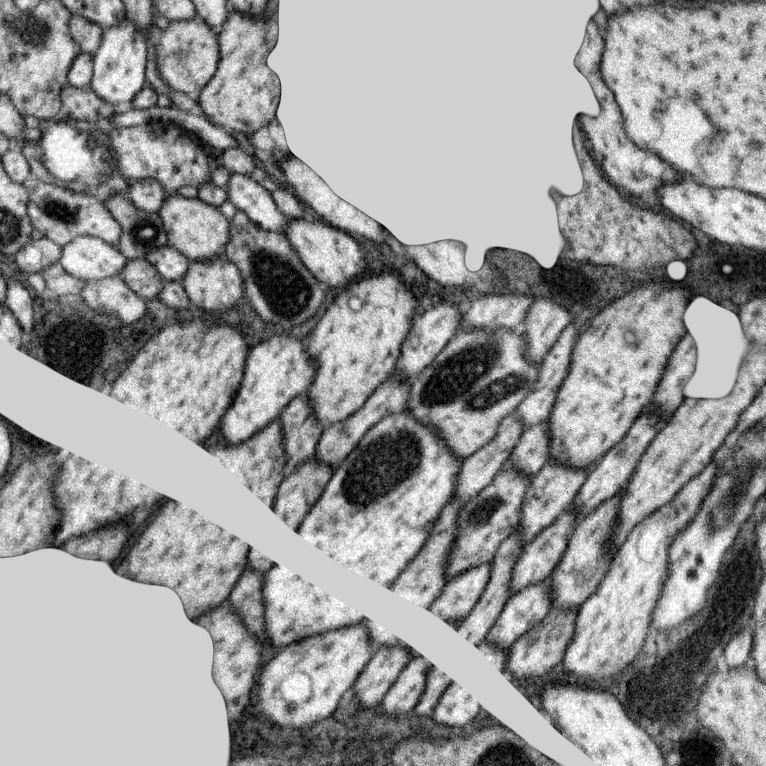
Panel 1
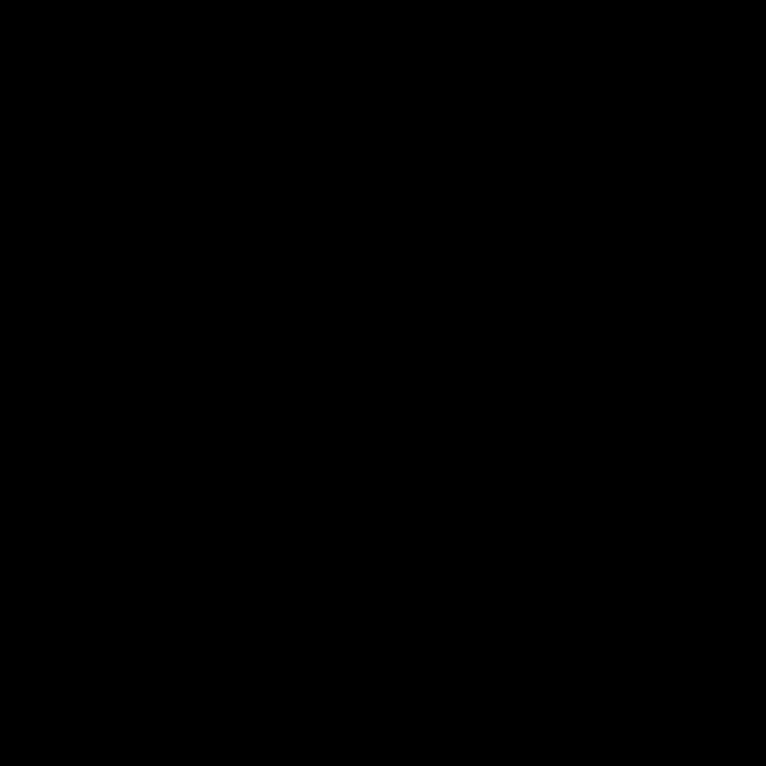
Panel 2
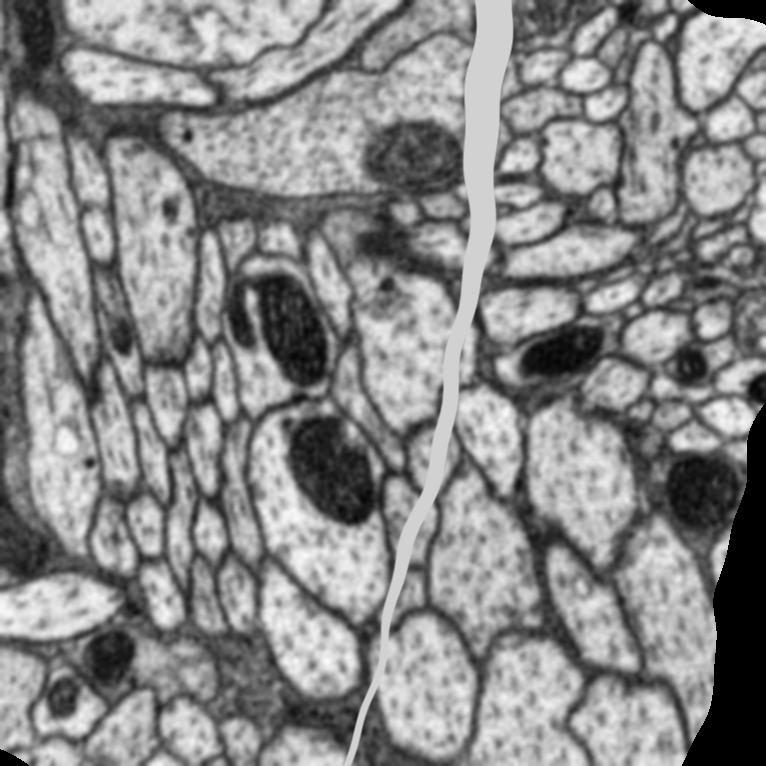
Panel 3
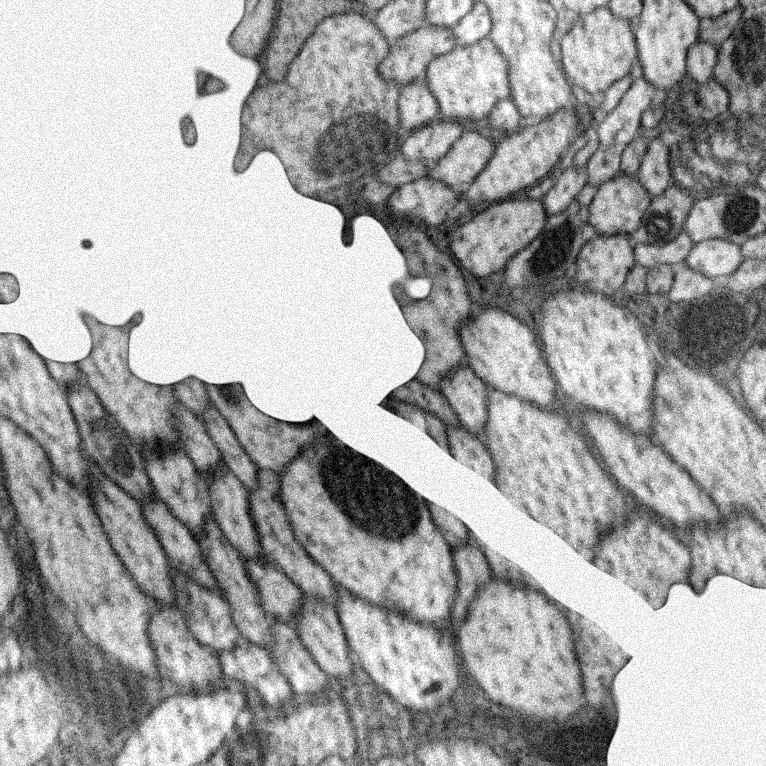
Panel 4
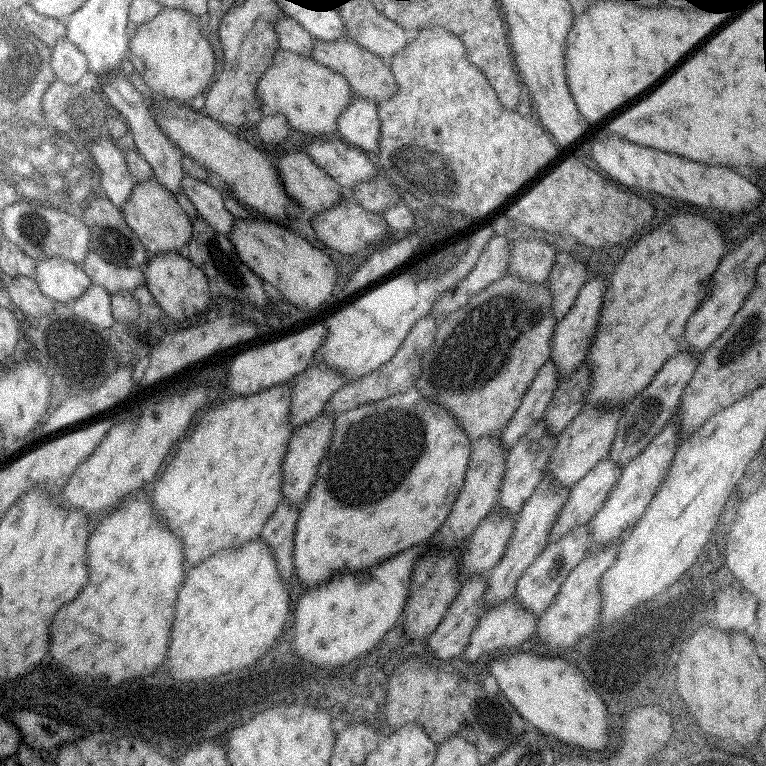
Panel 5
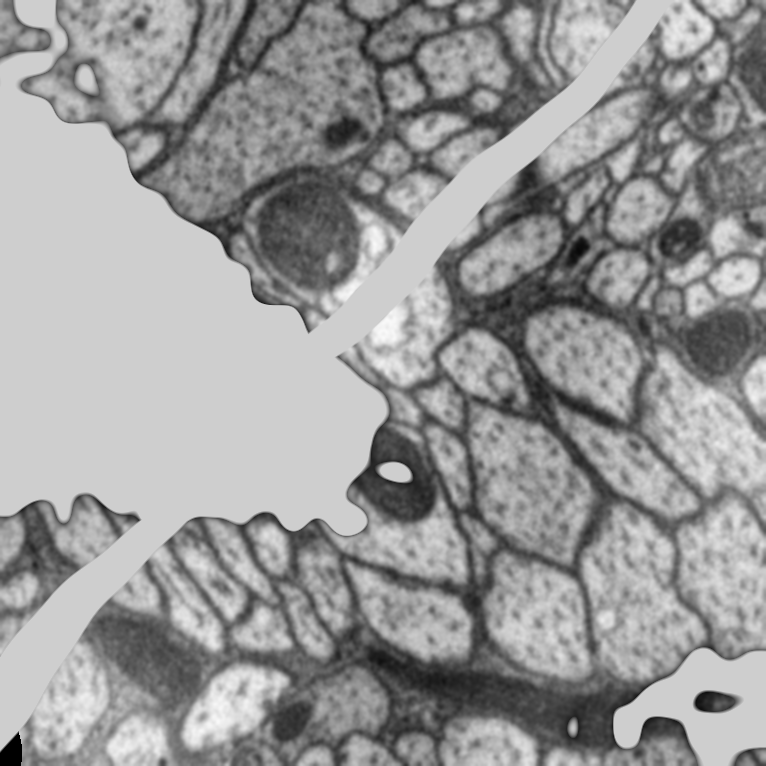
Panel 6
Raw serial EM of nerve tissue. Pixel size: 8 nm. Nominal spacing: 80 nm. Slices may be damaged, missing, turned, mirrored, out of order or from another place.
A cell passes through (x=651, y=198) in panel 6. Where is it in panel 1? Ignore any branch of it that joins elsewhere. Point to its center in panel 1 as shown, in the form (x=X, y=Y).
(x=195, y=228)

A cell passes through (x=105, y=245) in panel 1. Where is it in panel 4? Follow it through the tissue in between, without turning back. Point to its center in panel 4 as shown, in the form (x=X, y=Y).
(x=715, y=258)

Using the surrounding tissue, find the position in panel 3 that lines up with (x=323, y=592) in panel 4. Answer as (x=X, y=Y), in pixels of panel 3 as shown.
(x=248, y=534)

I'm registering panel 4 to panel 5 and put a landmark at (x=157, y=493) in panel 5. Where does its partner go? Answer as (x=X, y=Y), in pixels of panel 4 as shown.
(x=612, y=492)

